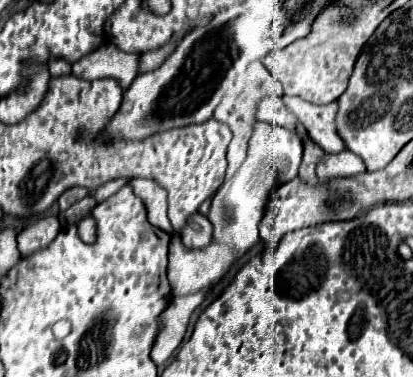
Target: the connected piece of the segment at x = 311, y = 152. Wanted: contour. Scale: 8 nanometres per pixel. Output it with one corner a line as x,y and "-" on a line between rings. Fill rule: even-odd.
309,141
309,143
305,145
299,175
301,175
301,177
307,177
309,183
315,183
315,167
317,167
323,155
324,151
317,143

